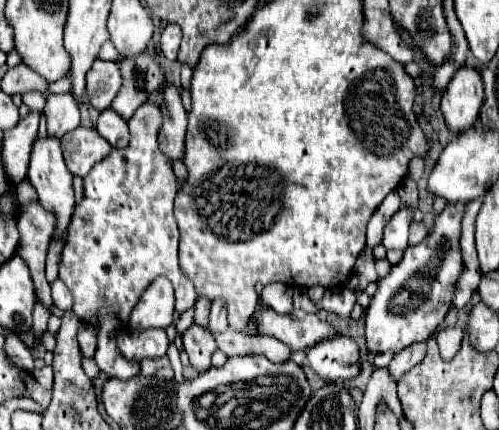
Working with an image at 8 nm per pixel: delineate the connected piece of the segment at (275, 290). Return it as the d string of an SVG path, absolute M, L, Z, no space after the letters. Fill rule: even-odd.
M269 284L269 286L265 286L263 292L261 292L261 300L265 304L269 304L279 314L285 314L285 312L293 310L291 288L287 284Z

